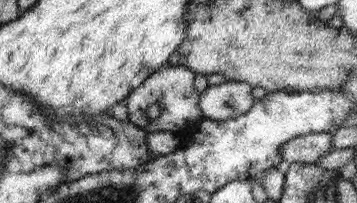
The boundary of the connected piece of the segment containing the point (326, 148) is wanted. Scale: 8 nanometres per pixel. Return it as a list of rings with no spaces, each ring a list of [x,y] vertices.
[[[328,132],[297,136],[281,146],[279,153],[284,166],[295,162],[314,164],[325,154],[334,151],[332,135]]]

